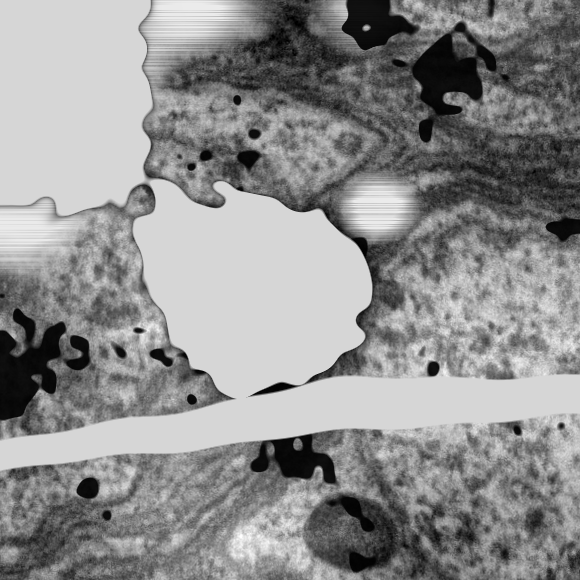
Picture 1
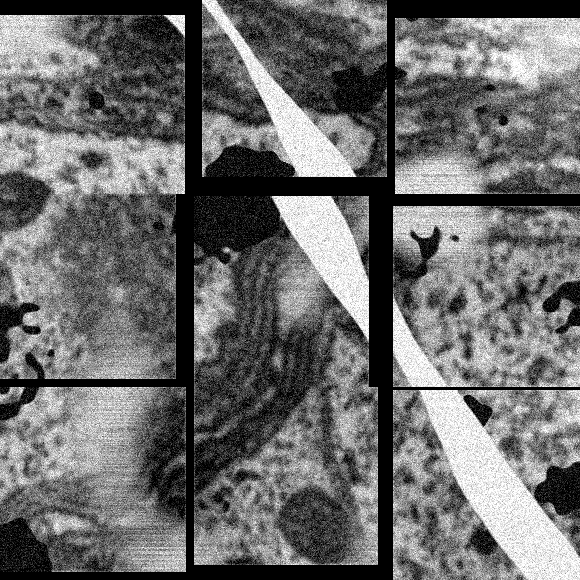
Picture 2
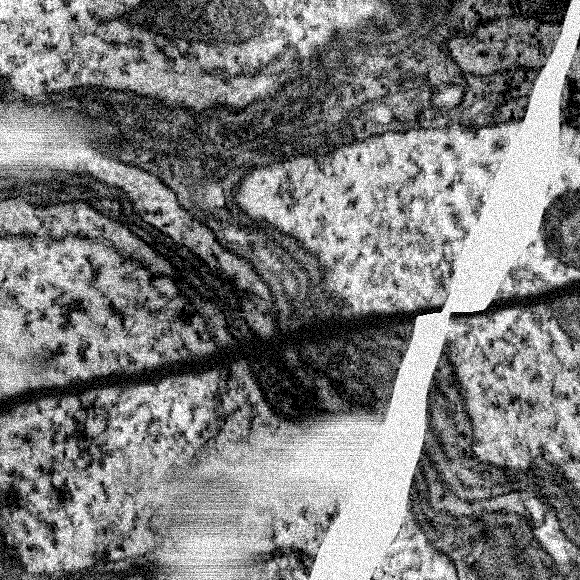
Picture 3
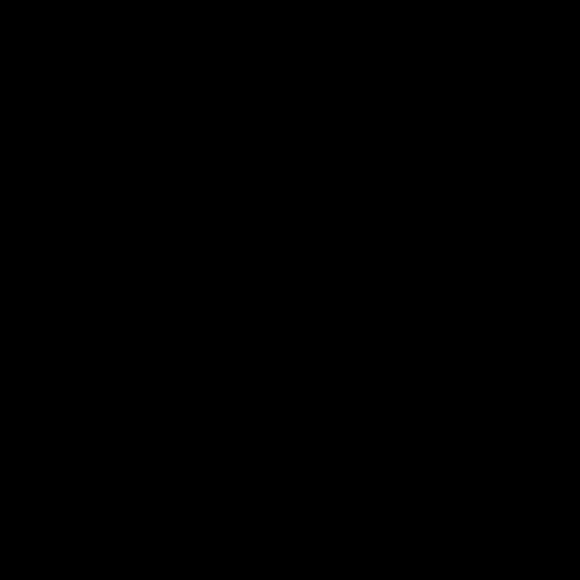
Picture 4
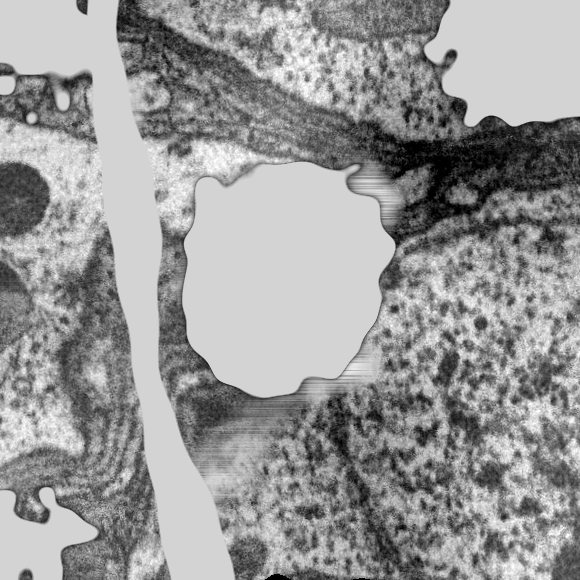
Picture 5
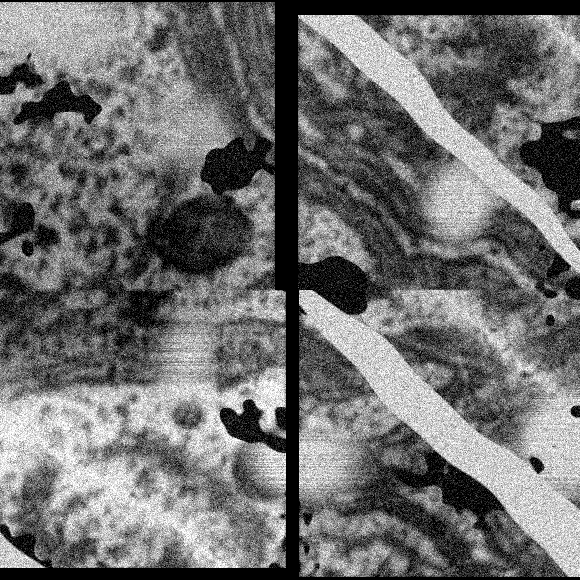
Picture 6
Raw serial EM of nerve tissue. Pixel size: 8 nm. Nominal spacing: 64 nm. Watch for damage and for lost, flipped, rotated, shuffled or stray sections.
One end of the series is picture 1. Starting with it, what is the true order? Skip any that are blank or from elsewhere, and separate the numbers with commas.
1, 6, 2, 3, 5

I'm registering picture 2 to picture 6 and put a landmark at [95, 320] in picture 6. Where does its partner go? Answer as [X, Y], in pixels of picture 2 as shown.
[208, 33]

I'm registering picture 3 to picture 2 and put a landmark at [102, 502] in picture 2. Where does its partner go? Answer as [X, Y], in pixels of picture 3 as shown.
[472, 494]

